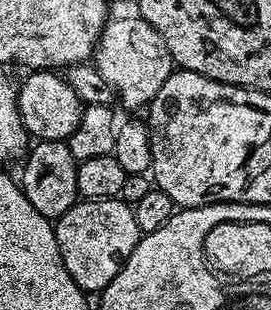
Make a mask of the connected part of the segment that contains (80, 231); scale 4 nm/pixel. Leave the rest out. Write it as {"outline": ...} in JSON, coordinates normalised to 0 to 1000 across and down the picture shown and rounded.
{"outline":[[[446,639],[303,642],[273,655],[199,719],[199,748],[236,868],[251,868],[295,935],[321,945],[369,945],[406,916],[458,842],[487,829],[487,803],[502,803],[517,768],[491,665],[454,655]]]}

